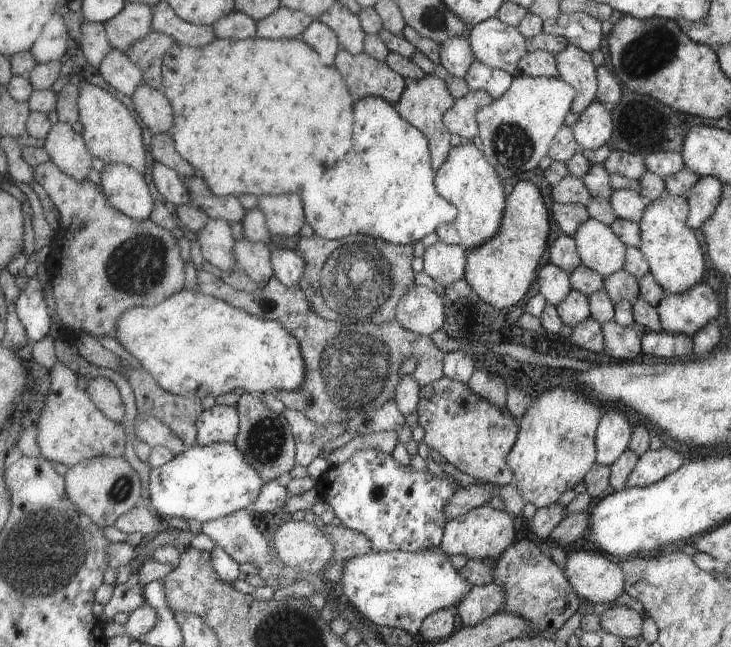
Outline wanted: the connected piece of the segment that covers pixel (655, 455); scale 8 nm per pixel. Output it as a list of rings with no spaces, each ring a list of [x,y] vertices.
[[[668,446],[649,449],[639,456],[637,465],[626,479],[626,487],[645,487],[664,479],[686,463],[686,458]]]

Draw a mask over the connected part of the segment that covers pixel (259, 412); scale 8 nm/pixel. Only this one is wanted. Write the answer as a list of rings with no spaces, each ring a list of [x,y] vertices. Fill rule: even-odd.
[[[243,393],[235,408],[240,414],[240,434],[237,435],[234,443],[257,467],[265,482],[278,479],[282,474],[290,472],[295,464],[295,438],[284,415],[276,414],[273,410],[266,408],[261,401],[261,396],[253,393]]]

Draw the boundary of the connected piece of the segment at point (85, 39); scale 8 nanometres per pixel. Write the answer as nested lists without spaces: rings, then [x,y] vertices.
[[[82,21],[80,45],[86,60],[97,67],[112,50],[105,24]]]

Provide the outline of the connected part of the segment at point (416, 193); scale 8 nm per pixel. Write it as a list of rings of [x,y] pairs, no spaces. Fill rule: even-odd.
[[[383,98],[356,100],[354,110],[356,108],[358,112],[354,114],[358,116],[358,124],[354,124],[354,148],[350,148],[350,156],[326,168],[318,180],[306,182],[306,188],[299,192],[305,222],[310,224],[315,234],[329,241],[348,235],[366,235],[393,245],[414,245],[444,223],[452,223],[459,212],[455,205],[437,192],[436,171],[431,165],[431,154],[424,134],[406,122],[393,104]]]

